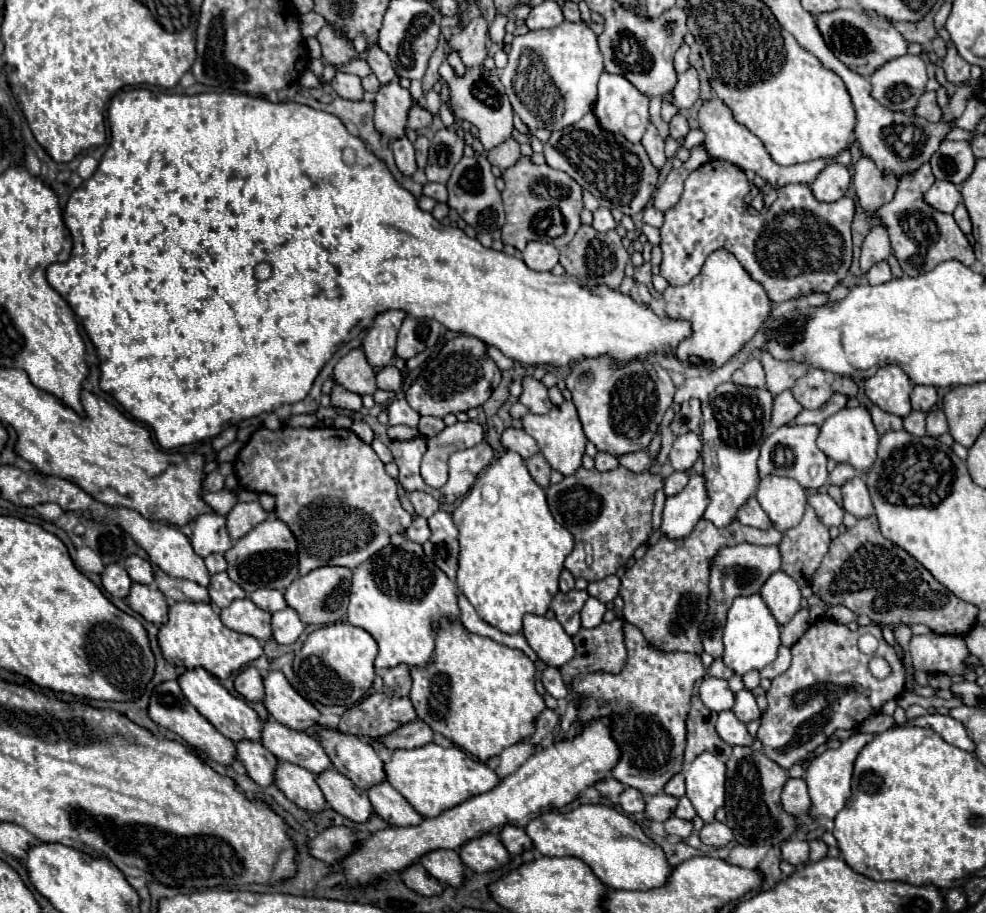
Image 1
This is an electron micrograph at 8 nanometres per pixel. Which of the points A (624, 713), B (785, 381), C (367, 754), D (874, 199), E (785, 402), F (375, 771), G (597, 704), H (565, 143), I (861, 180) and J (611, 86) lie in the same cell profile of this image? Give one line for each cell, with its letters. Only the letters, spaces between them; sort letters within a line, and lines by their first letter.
A G
B
C F
D I
E
H
J

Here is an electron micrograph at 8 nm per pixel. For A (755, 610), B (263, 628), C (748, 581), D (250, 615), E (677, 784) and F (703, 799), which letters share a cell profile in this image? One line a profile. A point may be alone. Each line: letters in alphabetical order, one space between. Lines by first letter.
A
B D
C
E
F

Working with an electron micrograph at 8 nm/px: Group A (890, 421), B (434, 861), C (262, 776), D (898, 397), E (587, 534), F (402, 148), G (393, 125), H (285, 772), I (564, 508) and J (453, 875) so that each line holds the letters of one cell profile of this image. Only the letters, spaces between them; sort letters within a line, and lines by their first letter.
A
B J
C
D
E I
F
G
H

